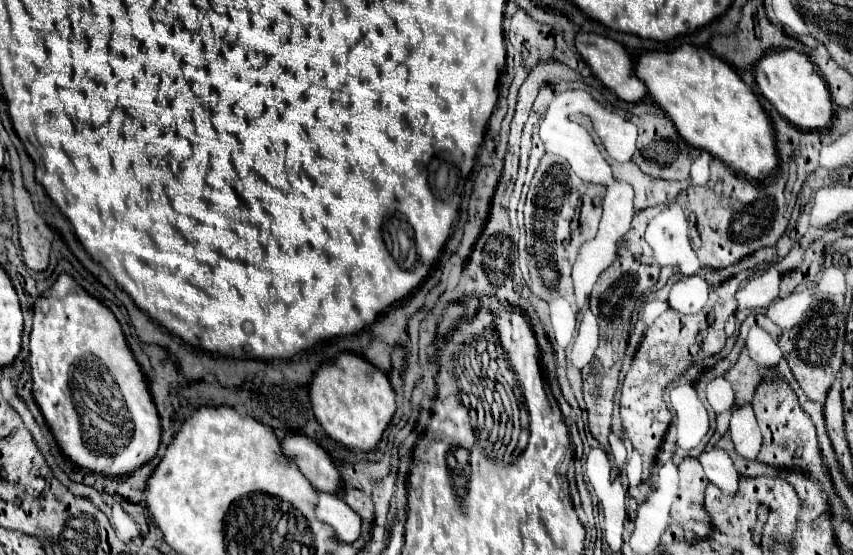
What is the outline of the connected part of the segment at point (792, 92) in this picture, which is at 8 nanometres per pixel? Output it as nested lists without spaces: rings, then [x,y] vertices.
[[[775,50],[767,52],[755,66],[755,80],[761,94],[777,108],[777,112],[793,126],[809,132],[827,130],[835,116],[833,98],[825,80],[817,74],[817,66],[807,54],[797,50]]]

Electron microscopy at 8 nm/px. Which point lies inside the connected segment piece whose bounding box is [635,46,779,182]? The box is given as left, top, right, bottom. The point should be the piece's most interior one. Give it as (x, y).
(709, 104)

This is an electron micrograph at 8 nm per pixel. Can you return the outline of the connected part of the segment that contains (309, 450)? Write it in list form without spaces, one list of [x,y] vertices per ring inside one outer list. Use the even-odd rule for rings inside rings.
[[[293,434],[283,440],[283,452],[295,460],[301,474],[319,492],[337,494],[341,490],[341,474],[329,454],[311,438]]]

